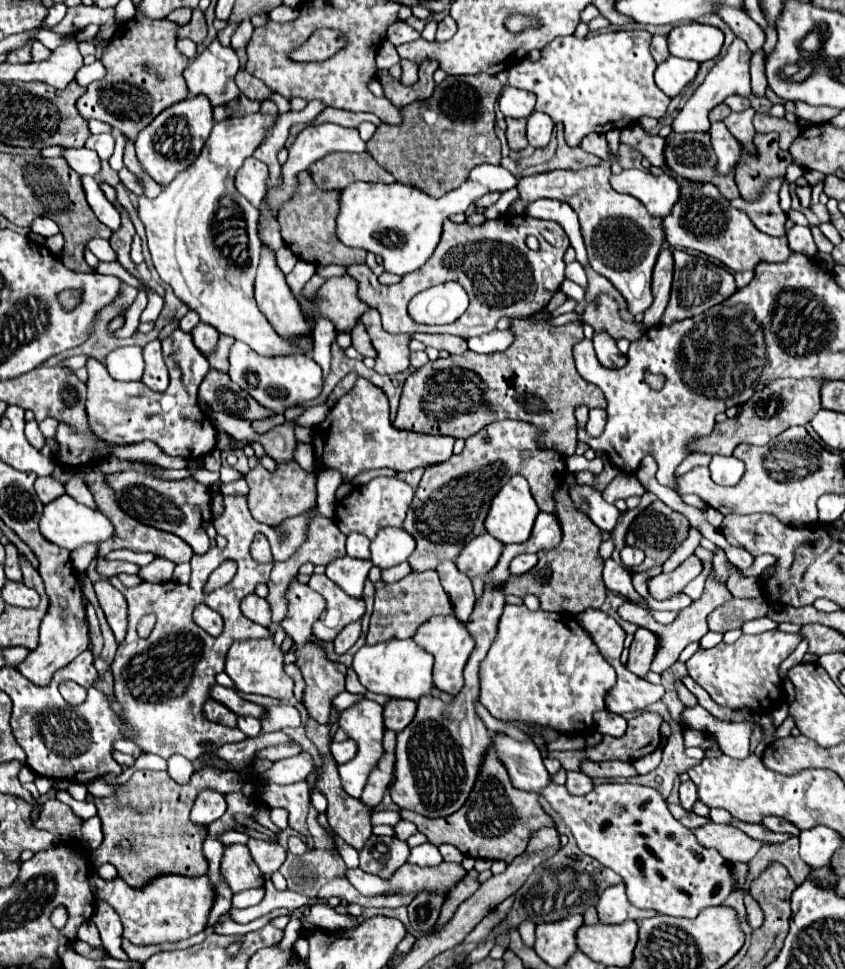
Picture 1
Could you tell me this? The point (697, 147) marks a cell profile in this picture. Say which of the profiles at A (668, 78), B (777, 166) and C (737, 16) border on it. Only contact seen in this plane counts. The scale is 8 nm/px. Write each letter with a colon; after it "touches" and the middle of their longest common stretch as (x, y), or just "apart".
A: apart
B: touches (736, 184)
C: apart

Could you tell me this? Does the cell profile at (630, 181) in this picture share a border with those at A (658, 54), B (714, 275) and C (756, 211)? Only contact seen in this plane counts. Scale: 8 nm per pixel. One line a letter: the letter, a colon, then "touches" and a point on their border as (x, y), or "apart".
A: apart
B: apart
C: apart

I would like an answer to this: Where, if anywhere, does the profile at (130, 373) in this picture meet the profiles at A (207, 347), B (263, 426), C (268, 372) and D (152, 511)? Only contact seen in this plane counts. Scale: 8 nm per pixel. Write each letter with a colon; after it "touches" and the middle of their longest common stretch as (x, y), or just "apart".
A: apart
B: apart
C: apart
D: apart

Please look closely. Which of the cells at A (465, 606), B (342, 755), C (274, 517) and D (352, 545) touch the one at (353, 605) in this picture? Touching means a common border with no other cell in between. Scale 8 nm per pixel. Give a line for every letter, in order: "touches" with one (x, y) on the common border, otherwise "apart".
A: apart
B: apart
C: apart
D: apart

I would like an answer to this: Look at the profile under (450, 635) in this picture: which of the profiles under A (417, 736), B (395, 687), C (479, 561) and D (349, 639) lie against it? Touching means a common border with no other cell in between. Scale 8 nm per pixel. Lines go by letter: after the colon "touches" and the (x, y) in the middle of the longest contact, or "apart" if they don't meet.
A: touches (467, 658)
B: touches (432, 660)
C: apart
D: apart

